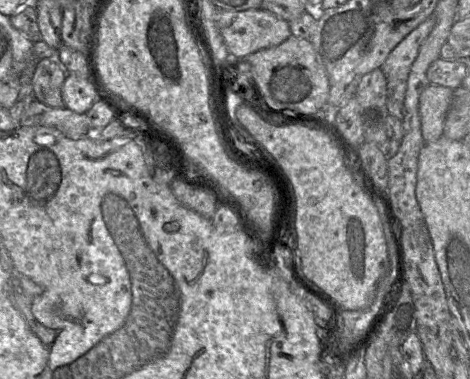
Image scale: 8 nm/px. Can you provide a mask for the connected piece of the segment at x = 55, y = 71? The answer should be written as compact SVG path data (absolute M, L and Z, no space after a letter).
M56 58L39 59L32 78L34 98L49 107L64 108L62 86L66 76Z

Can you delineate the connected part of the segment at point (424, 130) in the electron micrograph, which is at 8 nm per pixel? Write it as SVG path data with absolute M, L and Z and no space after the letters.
M429 84L419 97L421 133L426 143L443 136L444 120L450 107L453 89Z

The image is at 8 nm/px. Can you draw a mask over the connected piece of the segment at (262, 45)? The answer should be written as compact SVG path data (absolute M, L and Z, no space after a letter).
M217 8L216 24L230 57L244 57L258 50L277 46L292 35L289 22L262 8L243 11L227 11Z

